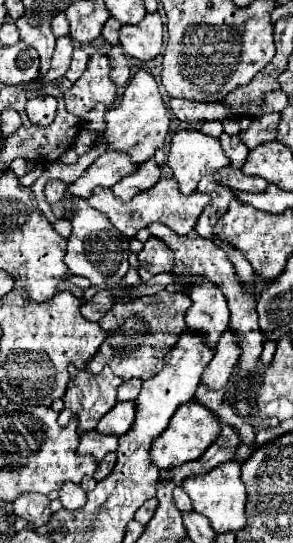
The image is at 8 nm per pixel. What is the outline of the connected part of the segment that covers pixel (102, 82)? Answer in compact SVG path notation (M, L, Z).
M96 52L88 60L88 68L84 74L72 84L72 88L64 94L66 110L78 118L88 114L98 102L110 106L116 100L116 86L108 76L108 58Z

